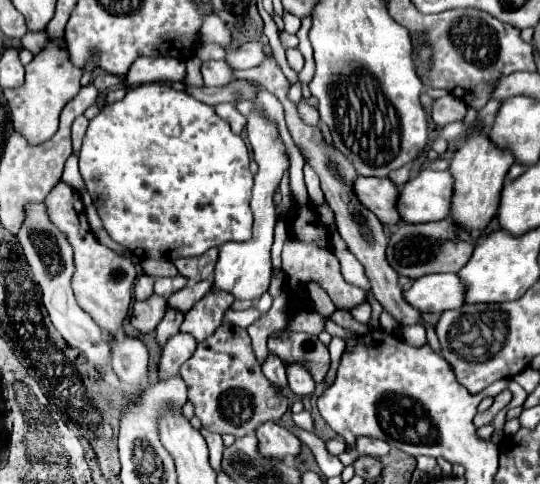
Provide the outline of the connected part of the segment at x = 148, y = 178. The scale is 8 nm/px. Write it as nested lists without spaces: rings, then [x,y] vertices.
[[[140,84],[140,86],[128,88],[126,96],[120,102],[106,106],[94,120],[90,120],[90,126],[88,126],[88,132],[84,136],[84,144],[80,150],[80,174],[84,178],[86,190],[92,196],[92,202],[110,238],[118,242],[120,246],[136,252],[136,256],[140,258],[156,258],[156,260],[168,260],[168,262],[176,258],[202,256],[210,248],[214,246],[218,248],[230,240],[236,240],[236,242],[250,240],[248,236],[250,236],[250,226],[252,226],[252,212],[250,212],[252,172],[248,170],[248,162],[250,162],[250,154],[248,154],[246,142],[242,140],[242,136],[230,130],[230,124],[226,120],[216,116],[216,112],[208,104],[192,98],[184,90],[174,90],[166,84]]]

